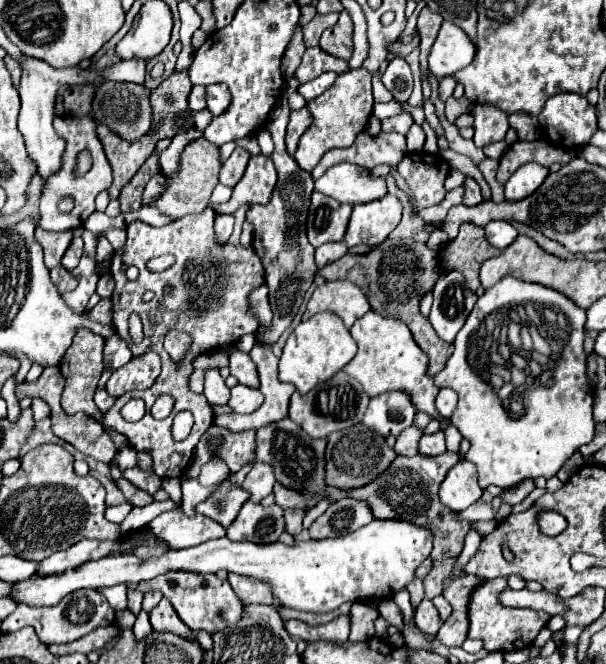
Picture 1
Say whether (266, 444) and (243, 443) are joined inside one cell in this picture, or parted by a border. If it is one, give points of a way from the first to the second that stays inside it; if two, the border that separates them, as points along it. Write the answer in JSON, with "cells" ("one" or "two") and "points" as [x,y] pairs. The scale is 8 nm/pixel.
{"cells":"two","points":[[230,473],[238,472],[240,470],[240,467],[243,467],[245,464],[248,464],[249,462],[252,462],[254,460],[256,450],[256,431]]}

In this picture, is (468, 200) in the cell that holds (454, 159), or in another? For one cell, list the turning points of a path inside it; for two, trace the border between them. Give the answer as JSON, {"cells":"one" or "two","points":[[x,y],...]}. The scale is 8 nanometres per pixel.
{"cells":"two","points":[[464,177],[471,176],[472,178],[475,178],[476,182],[480,186],[483,201]]}

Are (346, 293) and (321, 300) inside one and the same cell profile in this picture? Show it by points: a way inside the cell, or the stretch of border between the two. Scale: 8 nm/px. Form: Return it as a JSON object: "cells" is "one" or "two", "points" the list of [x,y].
{"cells":"one","points":[[334,291]]}

